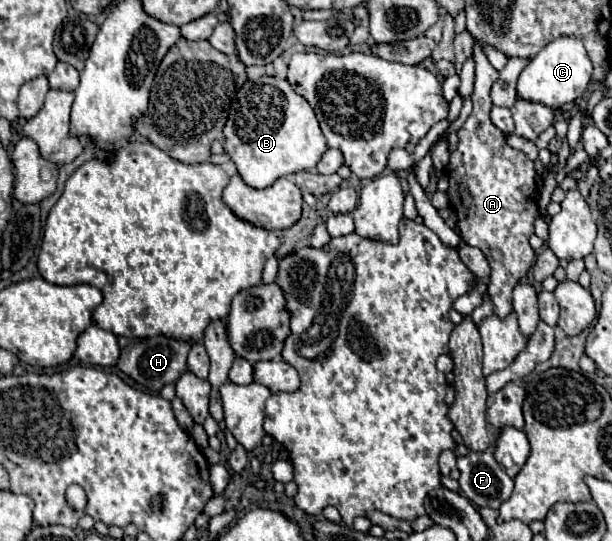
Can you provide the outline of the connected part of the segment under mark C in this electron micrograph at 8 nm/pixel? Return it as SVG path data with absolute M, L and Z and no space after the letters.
M558 37L550 41L520 73L516 95L524 101L542 103L550 109L560 109L564 103L572 103L584 95L592 79L592 63L584 45L574 37Z

